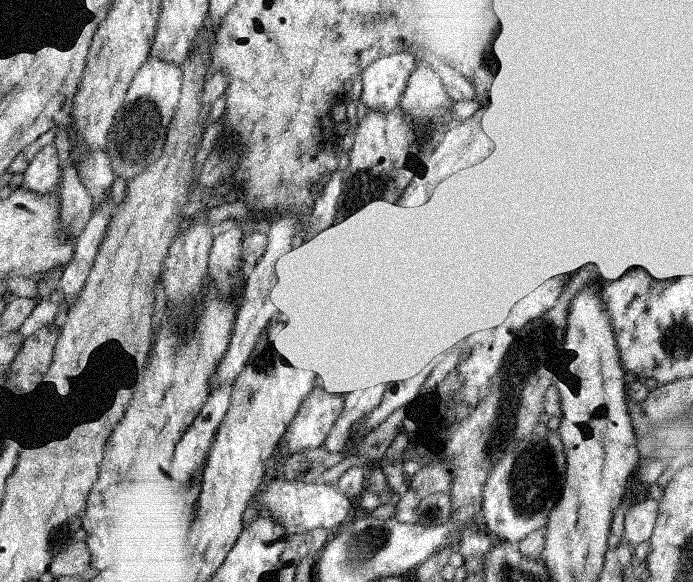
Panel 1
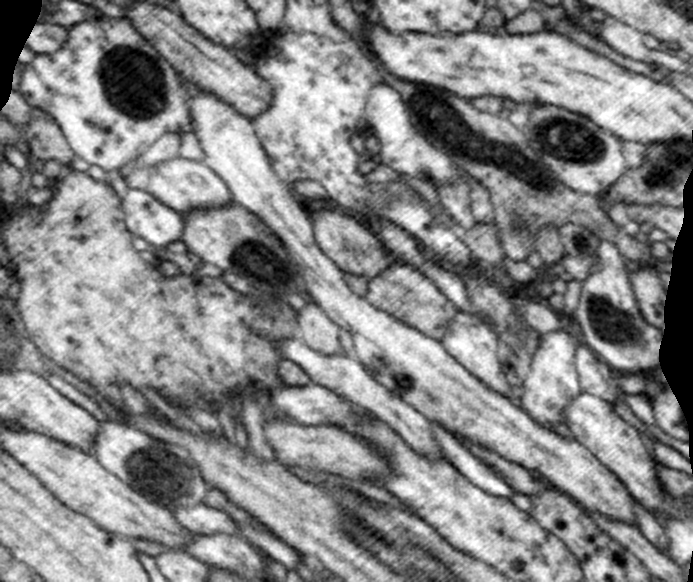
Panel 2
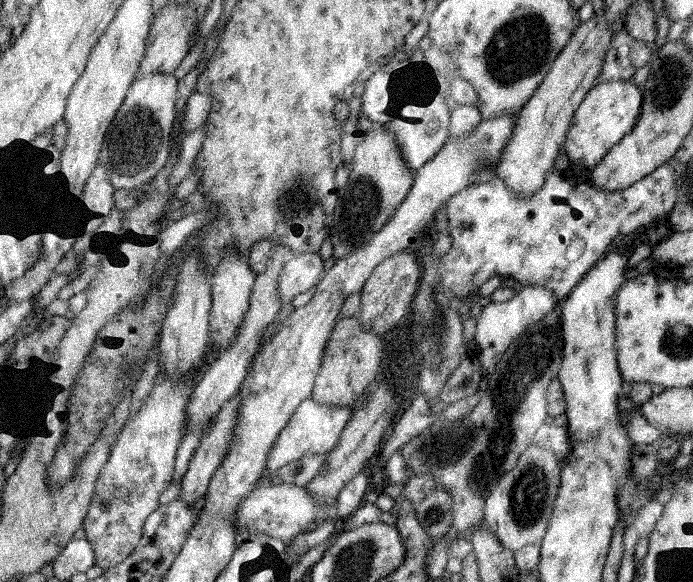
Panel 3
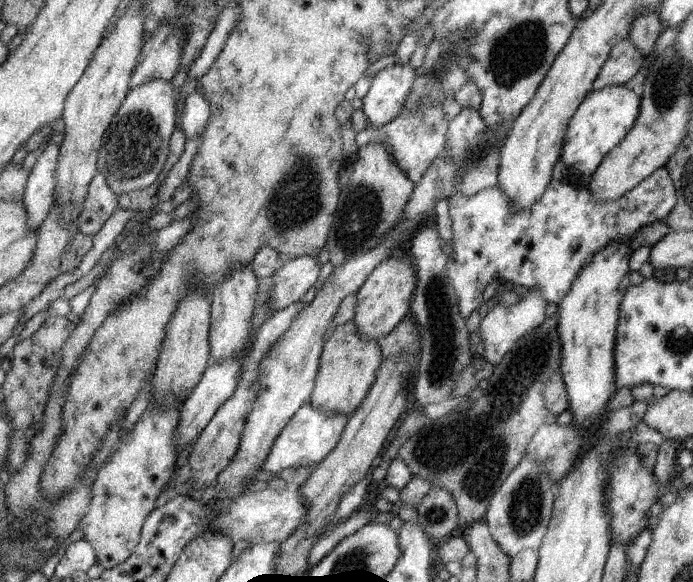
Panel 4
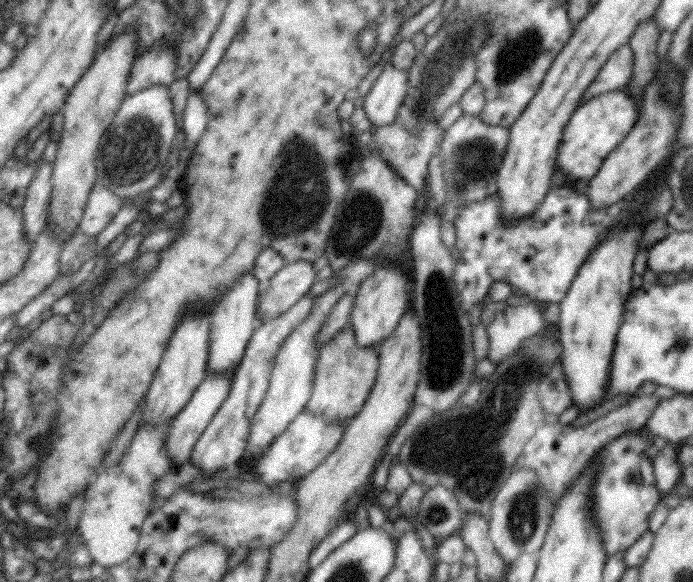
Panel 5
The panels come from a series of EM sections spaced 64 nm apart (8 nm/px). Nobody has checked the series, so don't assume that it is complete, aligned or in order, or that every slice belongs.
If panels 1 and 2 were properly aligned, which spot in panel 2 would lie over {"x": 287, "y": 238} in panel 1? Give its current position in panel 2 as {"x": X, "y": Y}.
{"x": 284, "y": 341}

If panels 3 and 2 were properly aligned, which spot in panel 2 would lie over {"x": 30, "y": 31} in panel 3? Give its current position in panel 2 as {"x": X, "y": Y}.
{"x": 39, "y": 561}

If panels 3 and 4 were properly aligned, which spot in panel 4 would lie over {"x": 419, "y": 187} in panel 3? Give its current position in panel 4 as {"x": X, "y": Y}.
{"x": 419, "y": 187}

